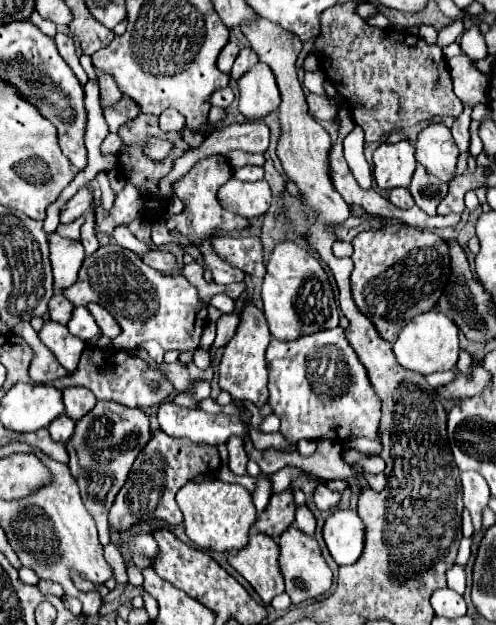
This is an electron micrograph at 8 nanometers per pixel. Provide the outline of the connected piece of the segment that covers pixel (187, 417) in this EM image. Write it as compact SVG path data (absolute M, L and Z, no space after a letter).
M162 402L156 410L160 428L170 436L184 436L198 444L224 444L230 436L246 438L248 430L238 416L208 414L196 408Z

